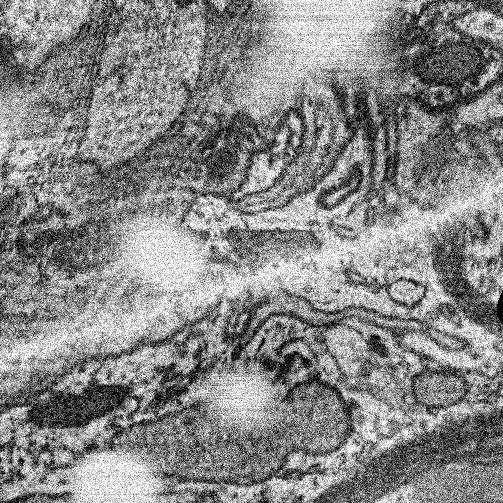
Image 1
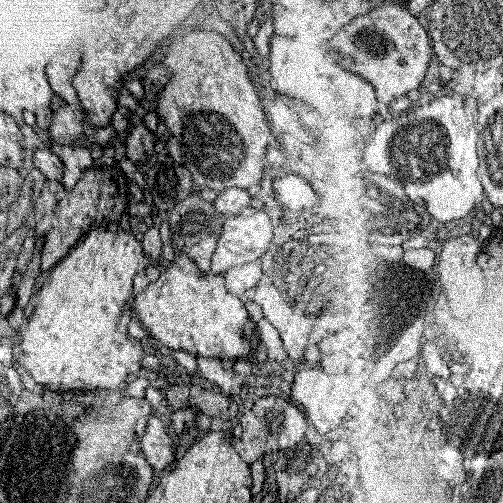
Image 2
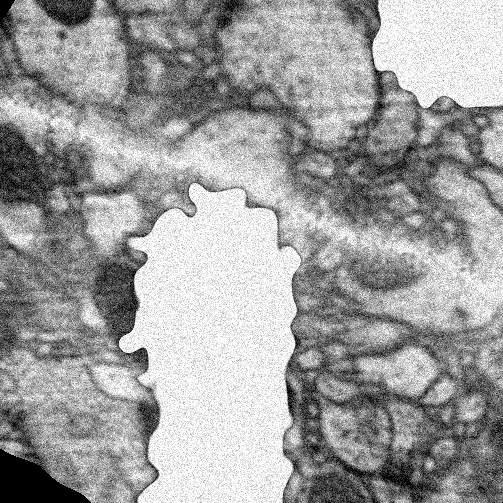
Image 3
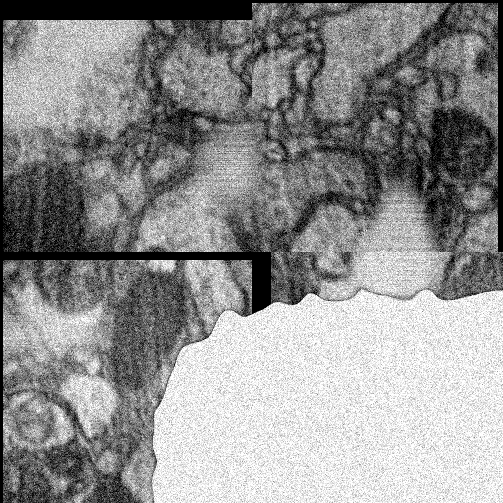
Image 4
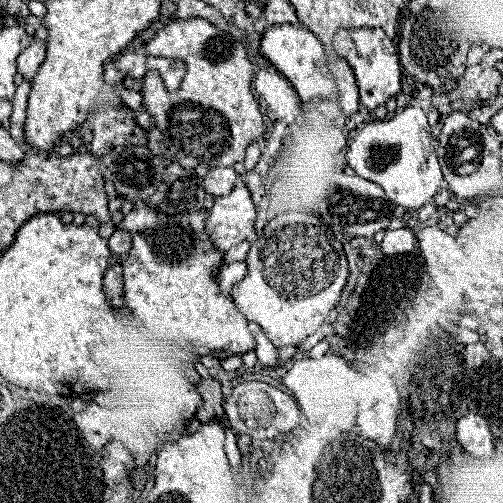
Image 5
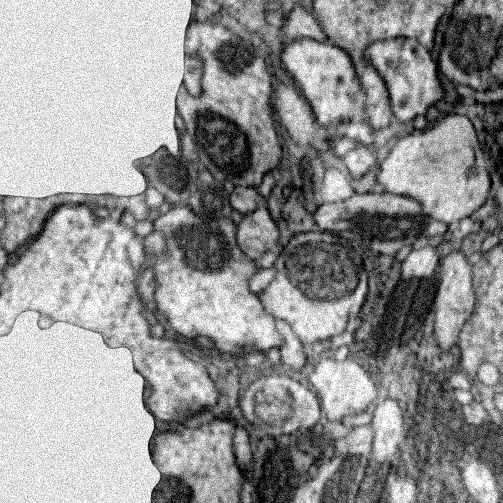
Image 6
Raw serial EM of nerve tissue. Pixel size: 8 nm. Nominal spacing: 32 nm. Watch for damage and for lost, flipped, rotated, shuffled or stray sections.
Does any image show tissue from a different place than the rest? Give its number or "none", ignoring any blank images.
1

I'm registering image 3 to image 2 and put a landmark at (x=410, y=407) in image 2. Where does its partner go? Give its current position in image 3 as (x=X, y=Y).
(x=33, y=297)

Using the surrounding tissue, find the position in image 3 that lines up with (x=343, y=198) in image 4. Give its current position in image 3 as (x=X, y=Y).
(x=371, y=124)

